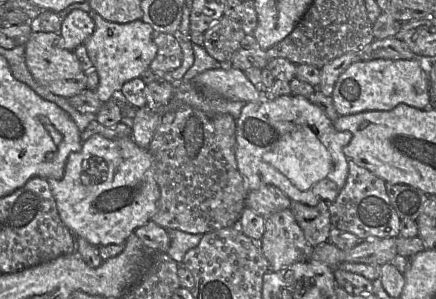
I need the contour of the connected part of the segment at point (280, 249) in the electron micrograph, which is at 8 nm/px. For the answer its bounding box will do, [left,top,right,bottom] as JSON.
[260,208,314,271]

